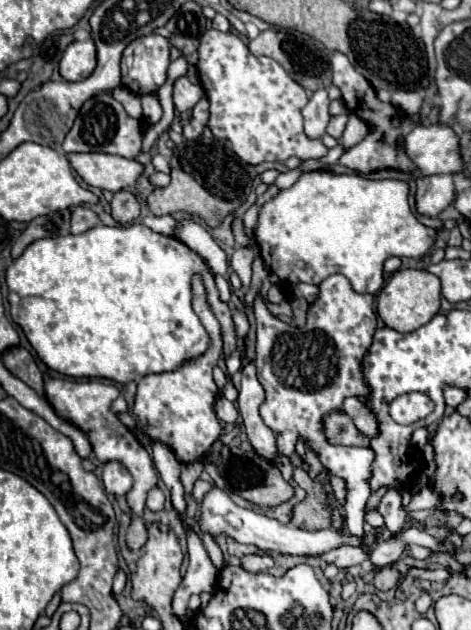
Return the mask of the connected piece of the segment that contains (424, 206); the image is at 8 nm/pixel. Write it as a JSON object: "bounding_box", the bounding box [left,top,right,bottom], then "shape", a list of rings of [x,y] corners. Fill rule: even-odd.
{"bounding_box":[416,175,454,217],"shape":[[[432,175],[416,179],[416,209],[420,215],[438,217],[454,199],[454,183],[450,175]]]}

